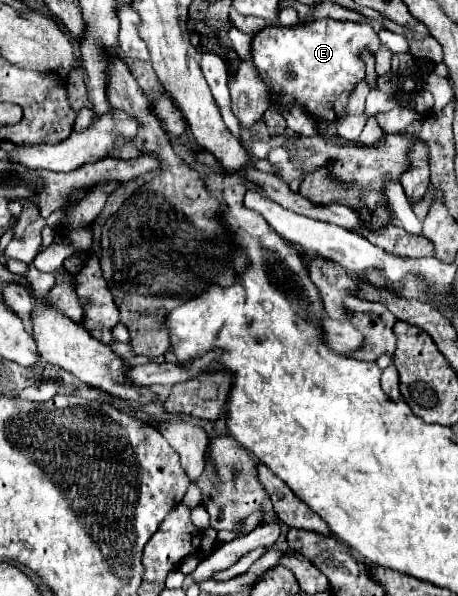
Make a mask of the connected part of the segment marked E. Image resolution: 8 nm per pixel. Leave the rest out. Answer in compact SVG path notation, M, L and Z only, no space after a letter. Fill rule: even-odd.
M325 18L291 28L265 26L253 34L251 56L257 70L269 74L273 84L273 100L283 106L305 106L311 116L337 120L345 114L347 98L355 84L365 78L365 62L361 60L361 52L369 50L369 54L377 54L379 48L381 42L369 22L339 22Z

